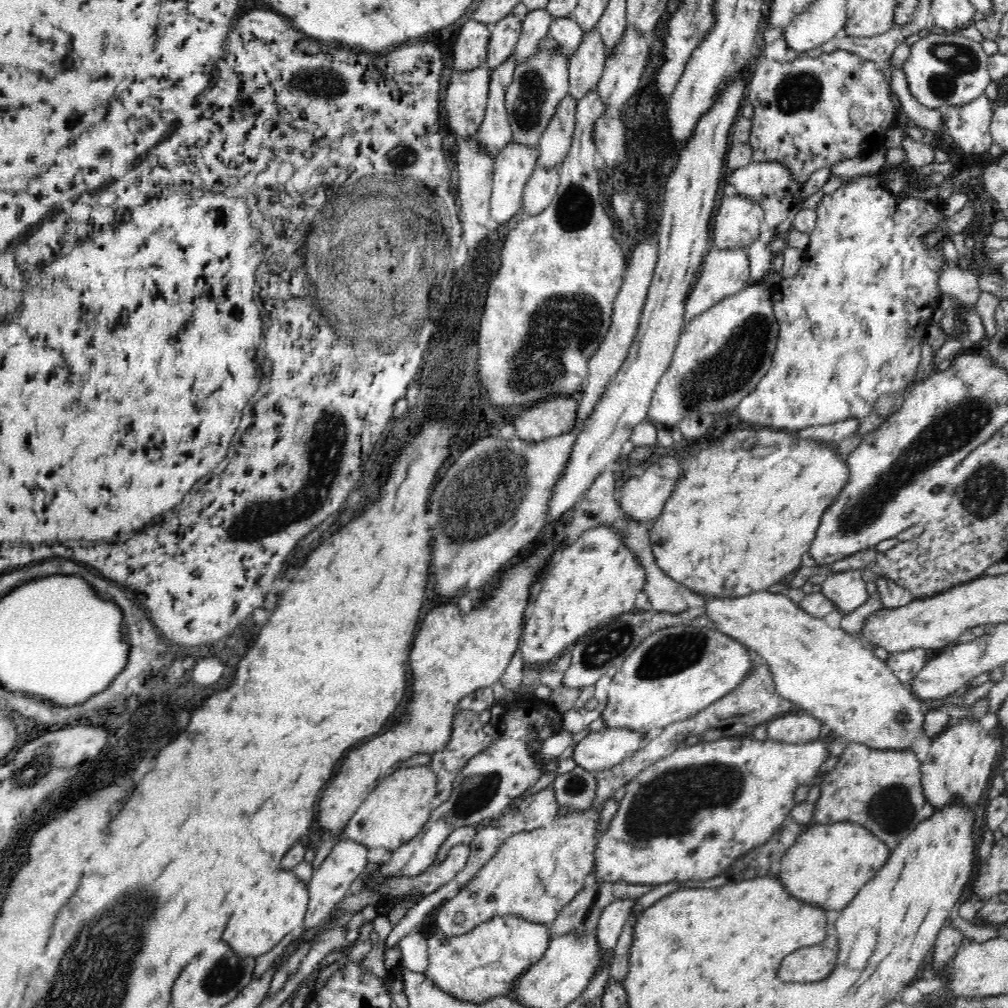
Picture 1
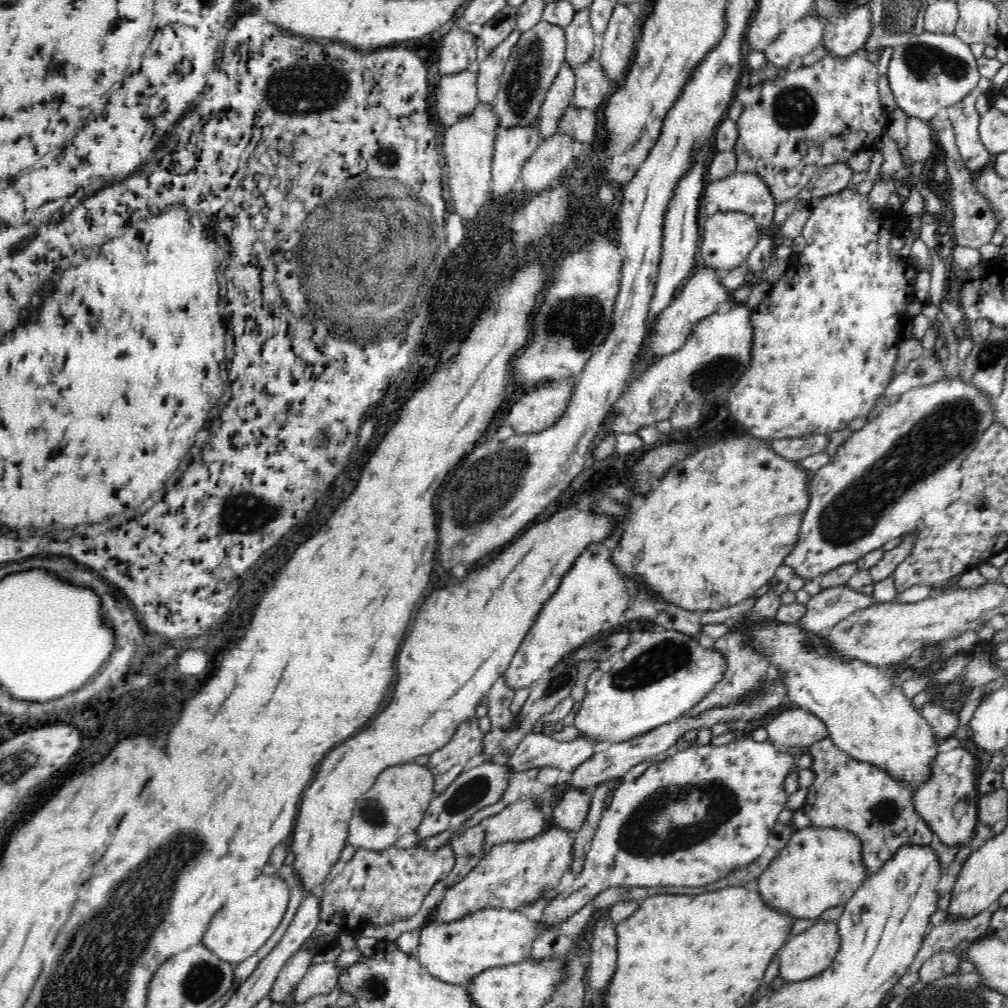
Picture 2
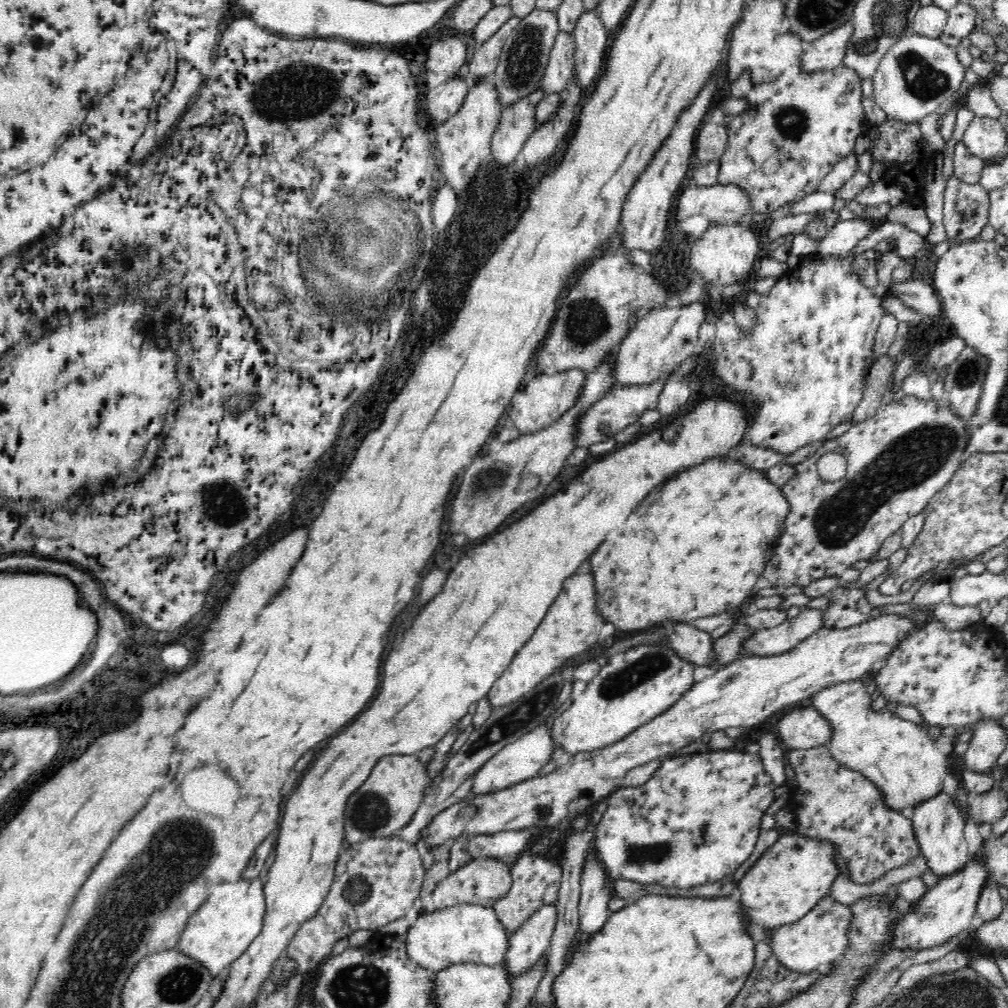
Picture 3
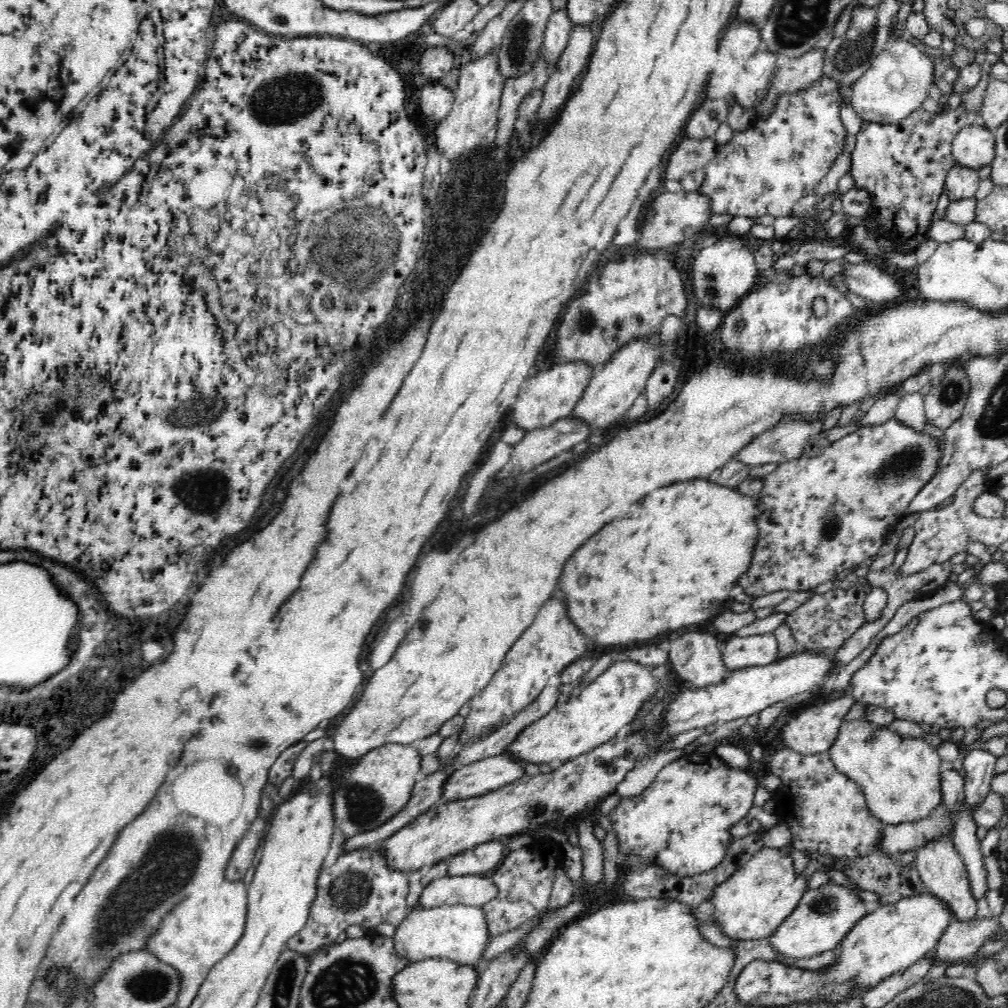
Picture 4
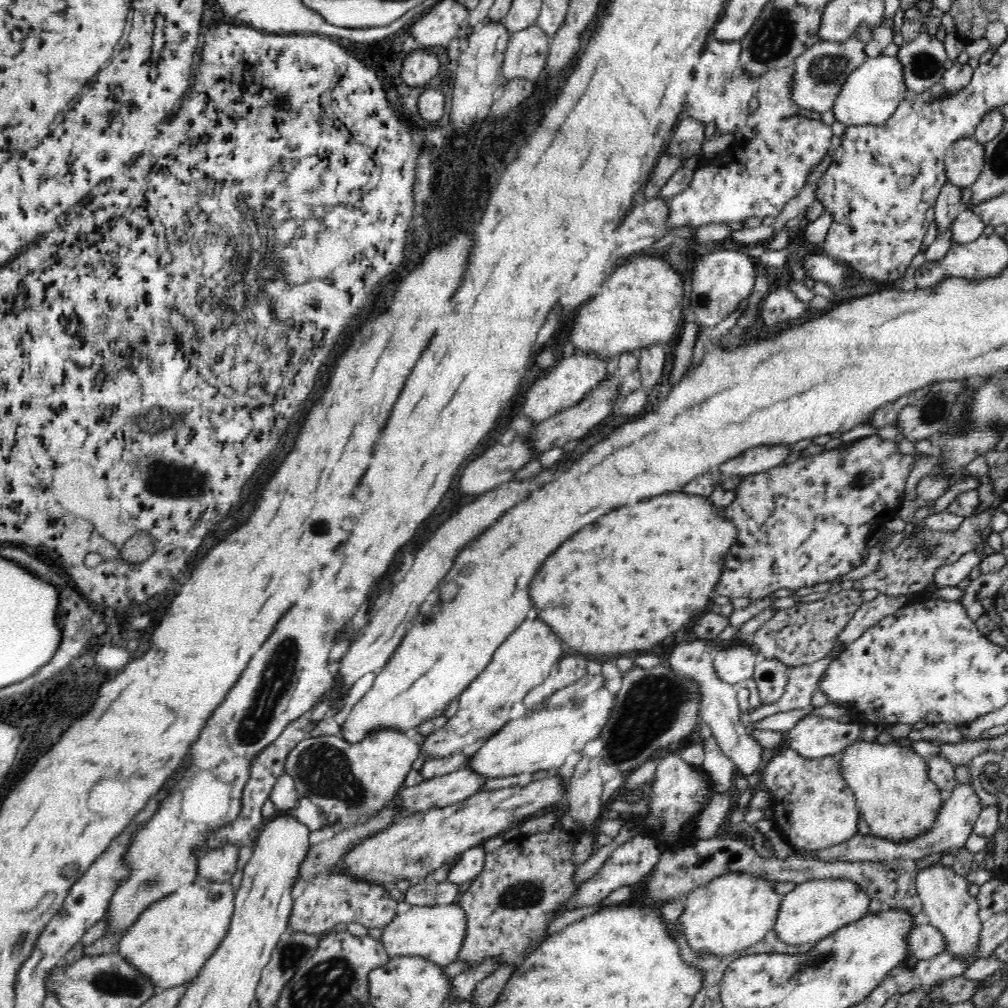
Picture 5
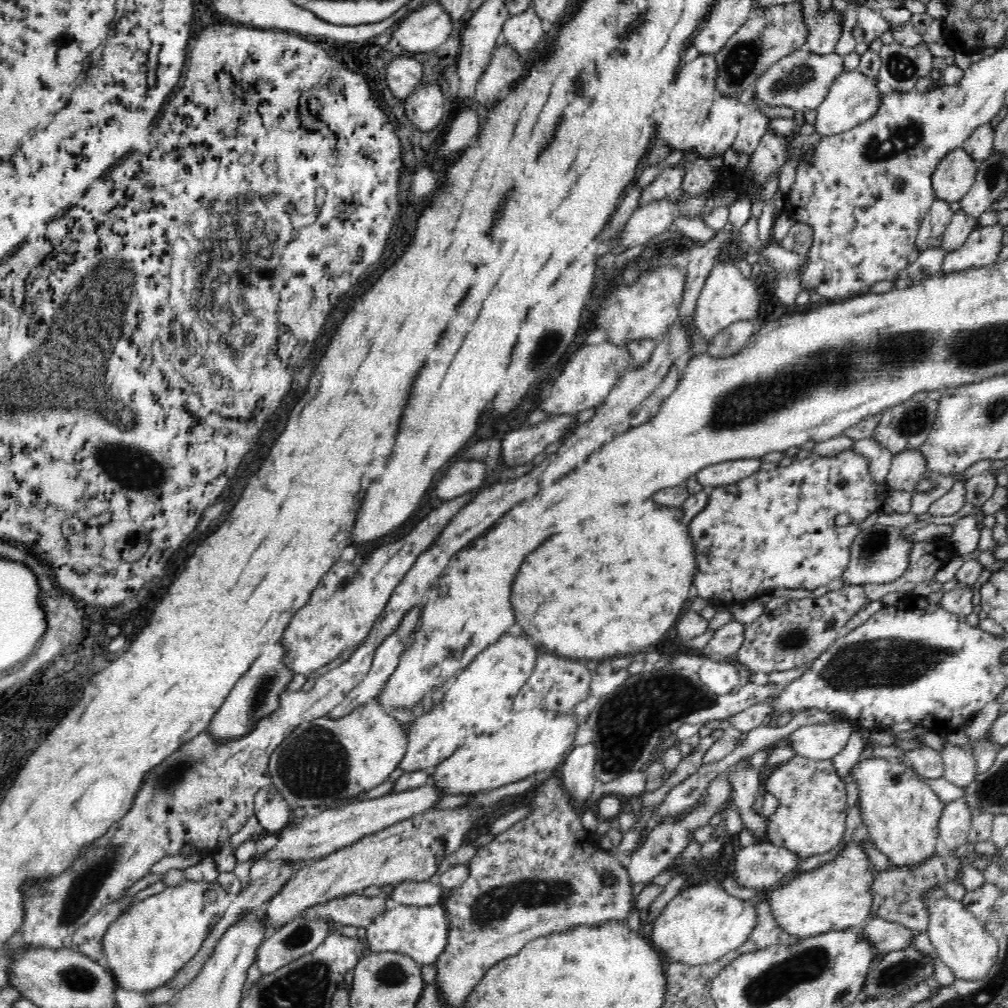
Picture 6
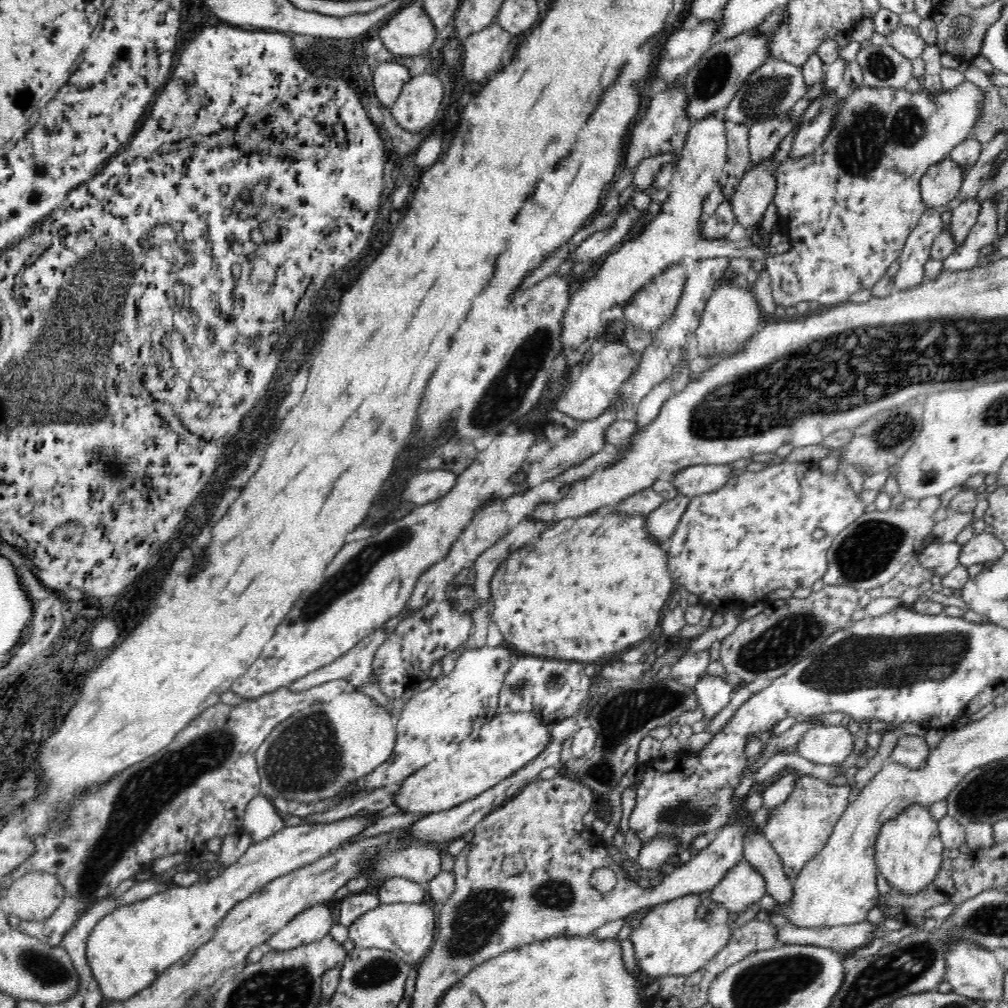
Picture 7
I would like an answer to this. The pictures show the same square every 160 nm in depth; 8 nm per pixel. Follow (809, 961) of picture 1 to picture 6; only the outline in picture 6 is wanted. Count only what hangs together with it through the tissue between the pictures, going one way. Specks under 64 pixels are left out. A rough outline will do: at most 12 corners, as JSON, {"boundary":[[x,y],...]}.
{"boundary":[[854,838],[772,891],[783,931],[860,928],[876,871]]}

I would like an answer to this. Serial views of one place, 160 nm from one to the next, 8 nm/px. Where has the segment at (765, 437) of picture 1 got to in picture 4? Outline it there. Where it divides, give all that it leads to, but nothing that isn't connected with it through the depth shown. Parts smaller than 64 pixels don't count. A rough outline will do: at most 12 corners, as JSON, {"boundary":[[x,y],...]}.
{"boundary":[[708,478],[653,490],[566,562],[598,646],[722,613],[762,509]]}

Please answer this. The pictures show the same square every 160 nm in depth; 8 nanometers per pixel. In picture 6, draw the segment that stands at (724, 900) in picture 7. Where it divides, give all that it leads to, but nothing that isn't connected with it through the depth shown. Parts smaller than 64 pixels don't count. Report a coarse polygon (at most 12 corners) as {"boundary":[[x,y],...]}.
{"boundary":[[769,841],[740,847],[731,873],[766,889],[802,857]]}

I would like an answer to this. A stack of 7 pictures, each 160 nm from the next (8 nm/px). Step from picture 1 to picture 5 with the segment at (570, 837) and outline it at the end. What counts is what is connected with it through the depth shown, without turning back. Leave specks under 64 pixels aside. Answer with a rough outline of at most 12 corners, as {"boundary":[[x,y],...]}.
{"boundary":[[448,880],[412,885],[404,901],[433,907],[457,903],[460,888]]}

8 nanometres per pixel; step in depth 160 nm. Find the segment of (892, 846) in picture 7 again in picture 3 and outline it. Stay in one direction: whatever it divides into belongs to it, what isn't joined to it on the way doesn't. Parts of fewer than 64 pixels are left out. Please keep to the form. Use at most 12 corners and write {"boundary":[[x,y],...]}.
{"boundary":[[864,680],[812,696],[838,763],[896,811],[935,797],[928,729],[879,710]]}

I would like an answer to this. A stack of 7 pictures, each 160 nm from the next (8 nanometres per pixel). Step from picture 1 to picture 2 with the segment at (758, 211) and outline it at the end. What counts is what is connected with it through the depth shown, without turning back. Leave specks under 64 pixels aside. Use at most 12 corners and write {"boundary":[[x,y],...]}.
{"boundary":[[716,212],[702,224],[698,265],[736,268],[760,228],[744,212]]}

